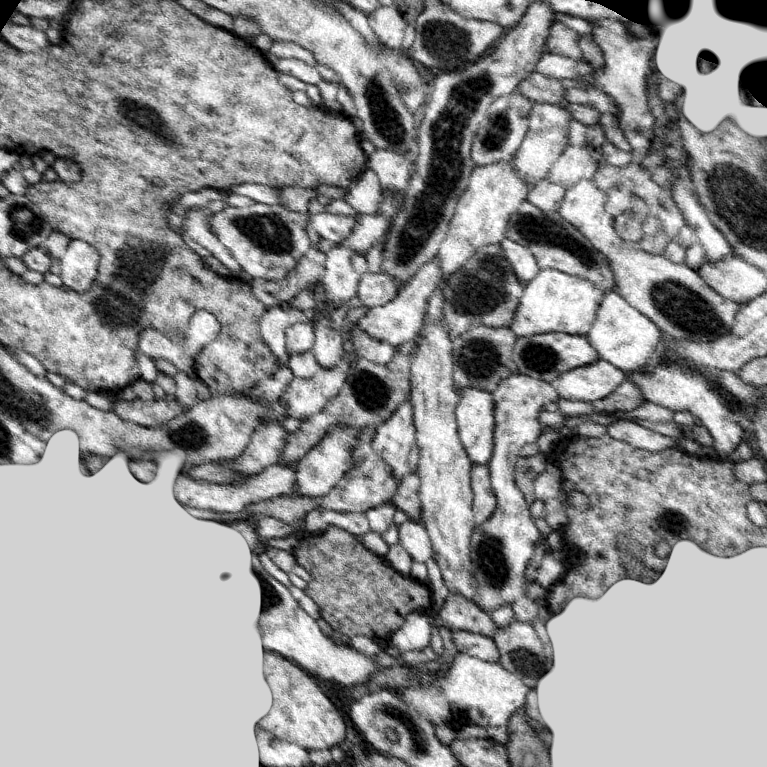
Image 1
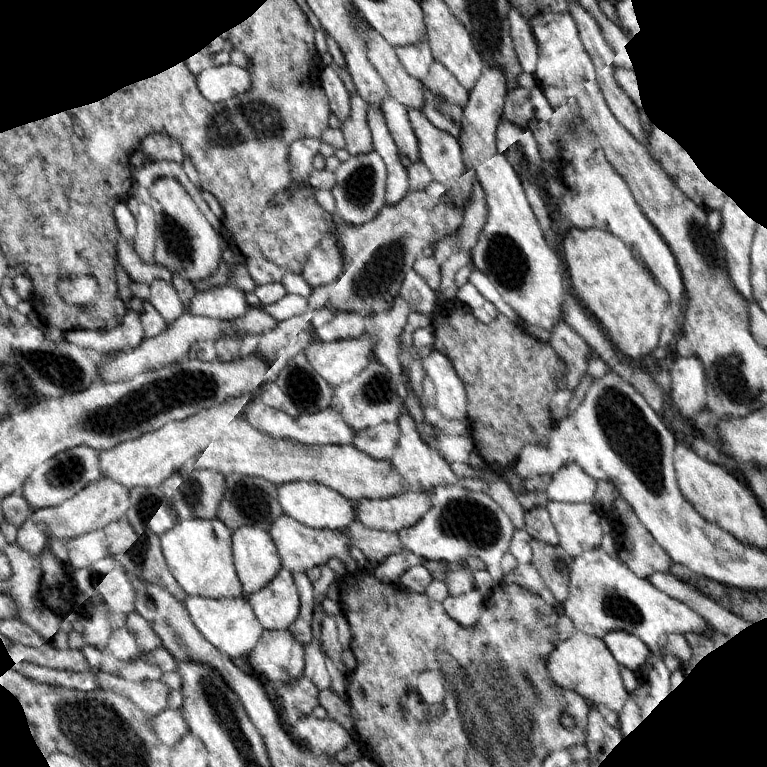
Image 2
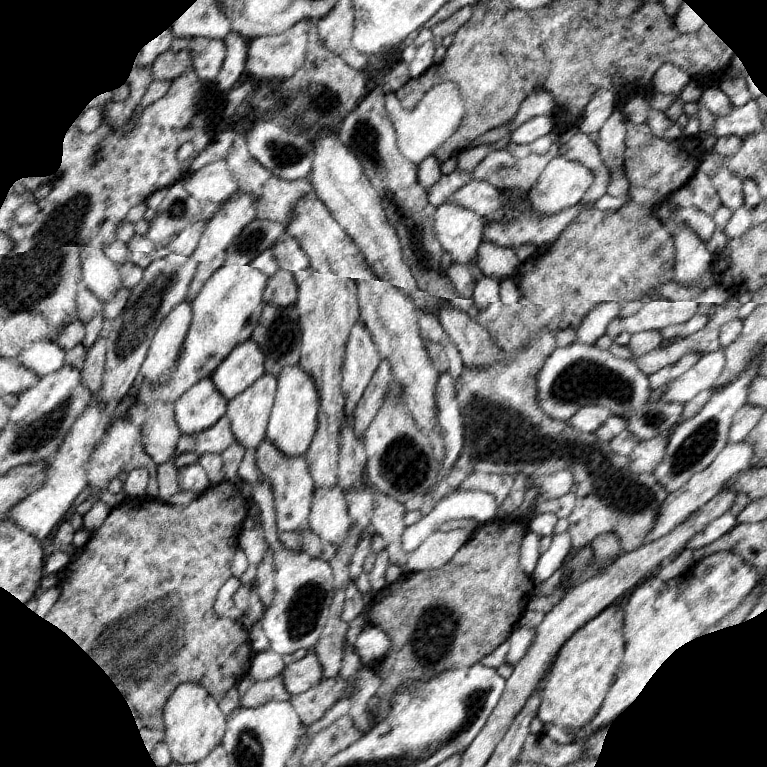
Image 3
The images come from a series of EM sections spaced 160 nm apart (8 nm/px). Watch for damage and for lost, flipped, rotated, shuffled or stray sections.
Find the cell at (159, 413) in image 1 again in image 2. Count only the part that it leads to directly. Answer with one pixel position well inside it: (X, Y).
(358, 134)

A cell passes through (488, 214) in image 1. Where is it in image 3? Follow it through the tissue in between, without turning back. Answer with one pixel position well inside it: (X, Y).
(326, 302)

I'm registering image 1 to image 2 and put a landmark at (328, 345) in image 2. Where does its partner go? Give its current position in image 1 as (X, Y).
(327, 418)

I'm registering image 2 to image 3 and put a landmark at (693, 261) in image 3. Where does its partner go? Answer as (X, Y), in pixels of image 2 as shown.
(261, 83)

